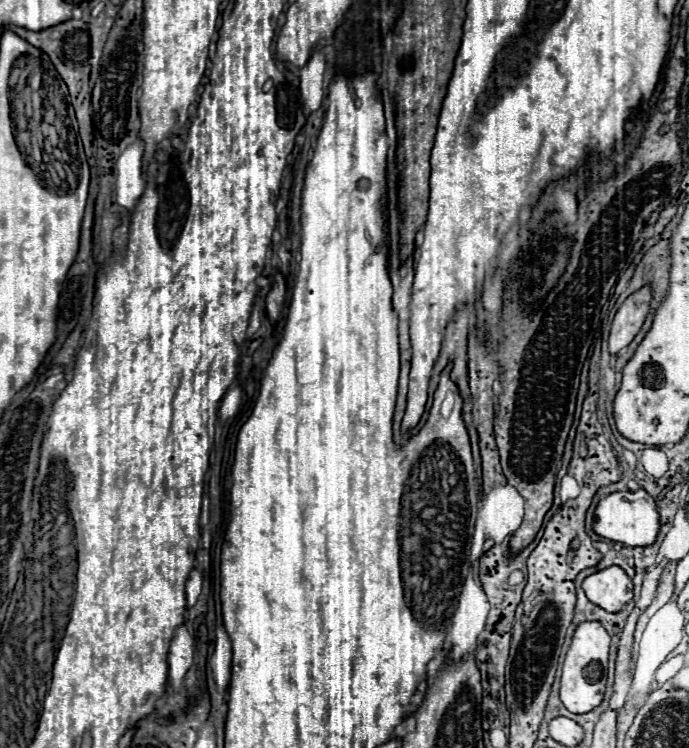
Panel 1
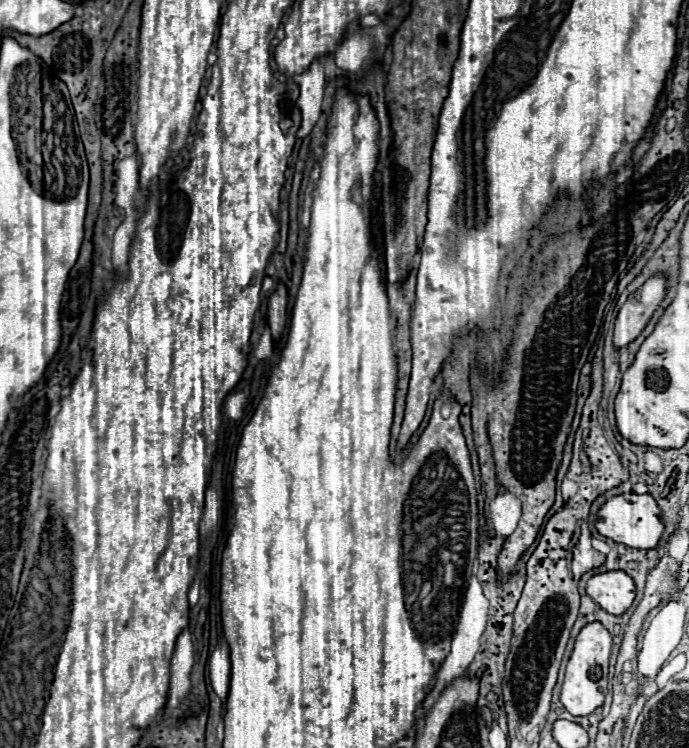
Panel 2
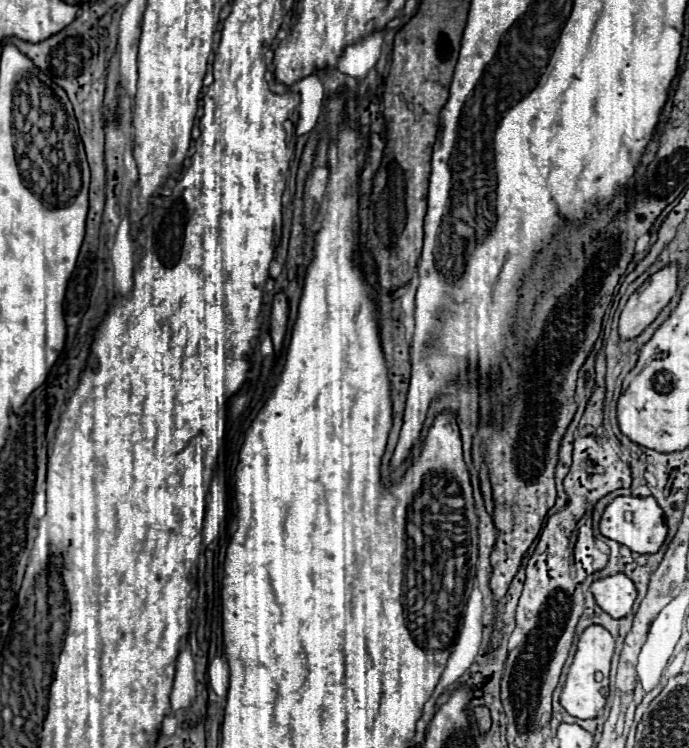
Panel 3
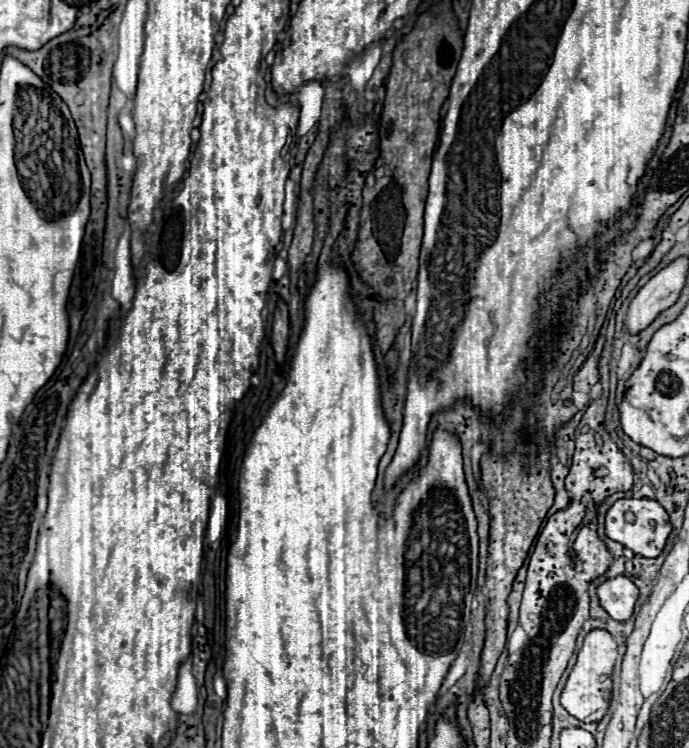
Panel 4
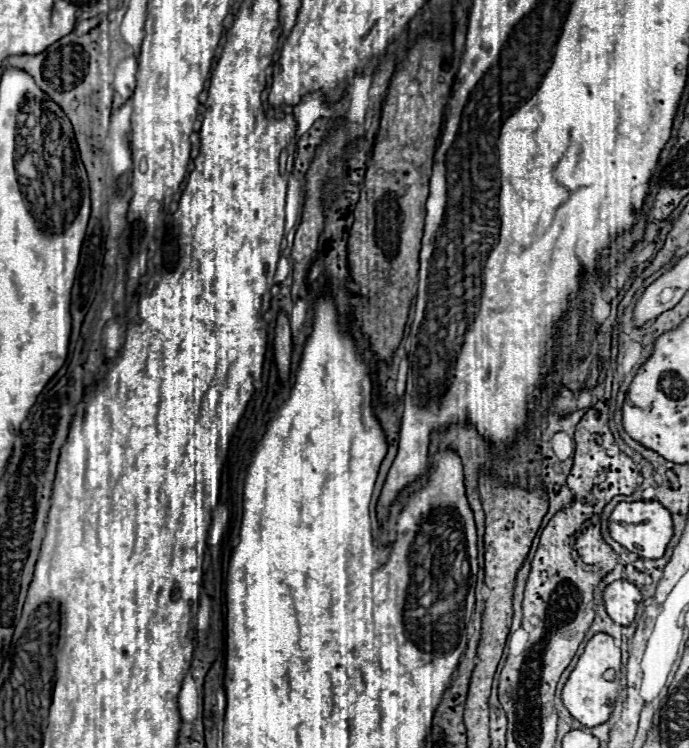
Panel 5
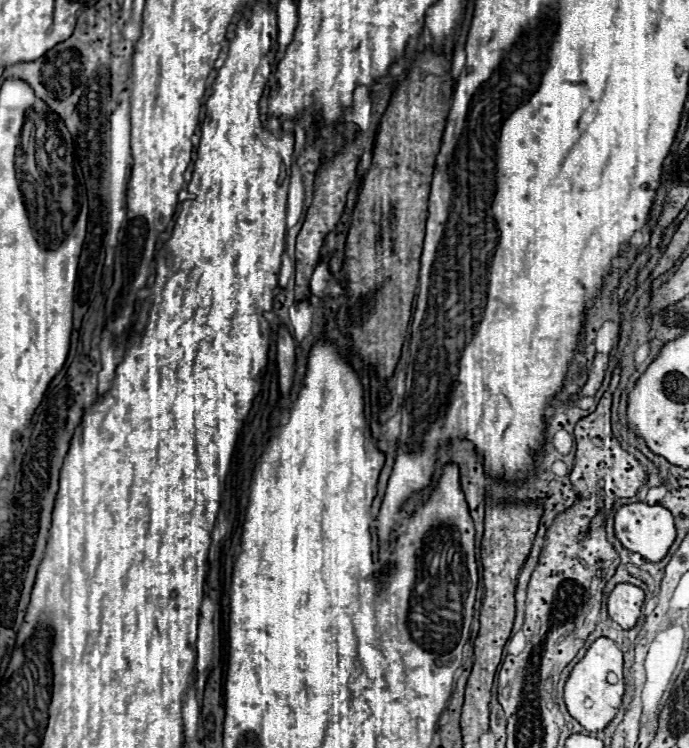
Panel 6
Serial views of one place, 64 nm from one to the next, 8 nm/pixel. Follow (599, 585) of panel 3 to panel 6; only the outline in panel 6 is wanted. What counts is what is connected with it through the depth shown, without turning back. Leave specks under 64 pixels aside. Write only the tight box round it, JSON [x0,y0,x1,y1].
[608,584,644,630]

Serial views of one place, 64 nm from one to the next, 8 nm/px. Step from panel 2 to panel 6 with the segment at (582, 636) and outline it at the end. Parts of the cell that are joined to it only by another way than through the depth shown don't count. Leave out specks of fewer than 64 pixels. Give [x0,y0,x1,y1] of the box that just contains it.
[564,638,626,732]

